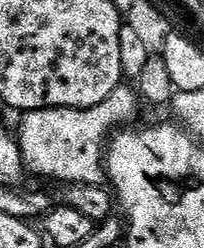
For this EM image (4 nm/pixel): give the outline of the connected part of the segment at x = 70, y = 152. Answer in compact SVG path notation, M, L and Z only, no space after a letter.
M123 83L109 95L109 99L97 103L92 109L33 109L24 112L23 122L17 130L24 170L64 185L100 184L105 177L105 146L116 130L134 122L131 120L138 115L139 105L140 94L130 84Z

